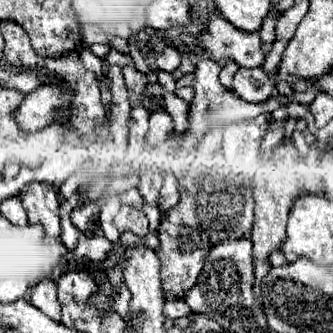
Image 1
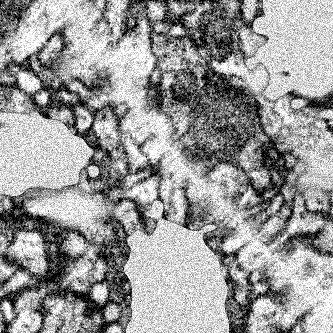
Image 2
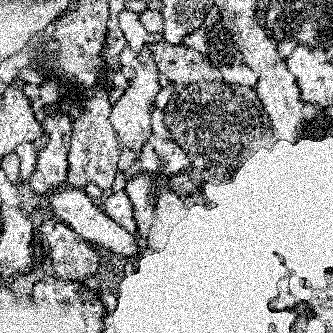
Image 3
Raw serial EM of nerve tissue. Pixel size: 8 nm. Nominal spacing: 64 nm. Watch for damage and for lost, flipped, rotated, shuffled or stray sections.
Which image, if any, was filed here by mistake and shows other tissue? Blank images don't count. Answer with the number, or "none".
none

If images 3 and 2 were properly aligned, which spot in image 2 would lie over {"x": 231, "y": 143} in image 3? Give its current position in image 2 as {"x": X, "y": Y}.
{"x": 225, "y": 133}

